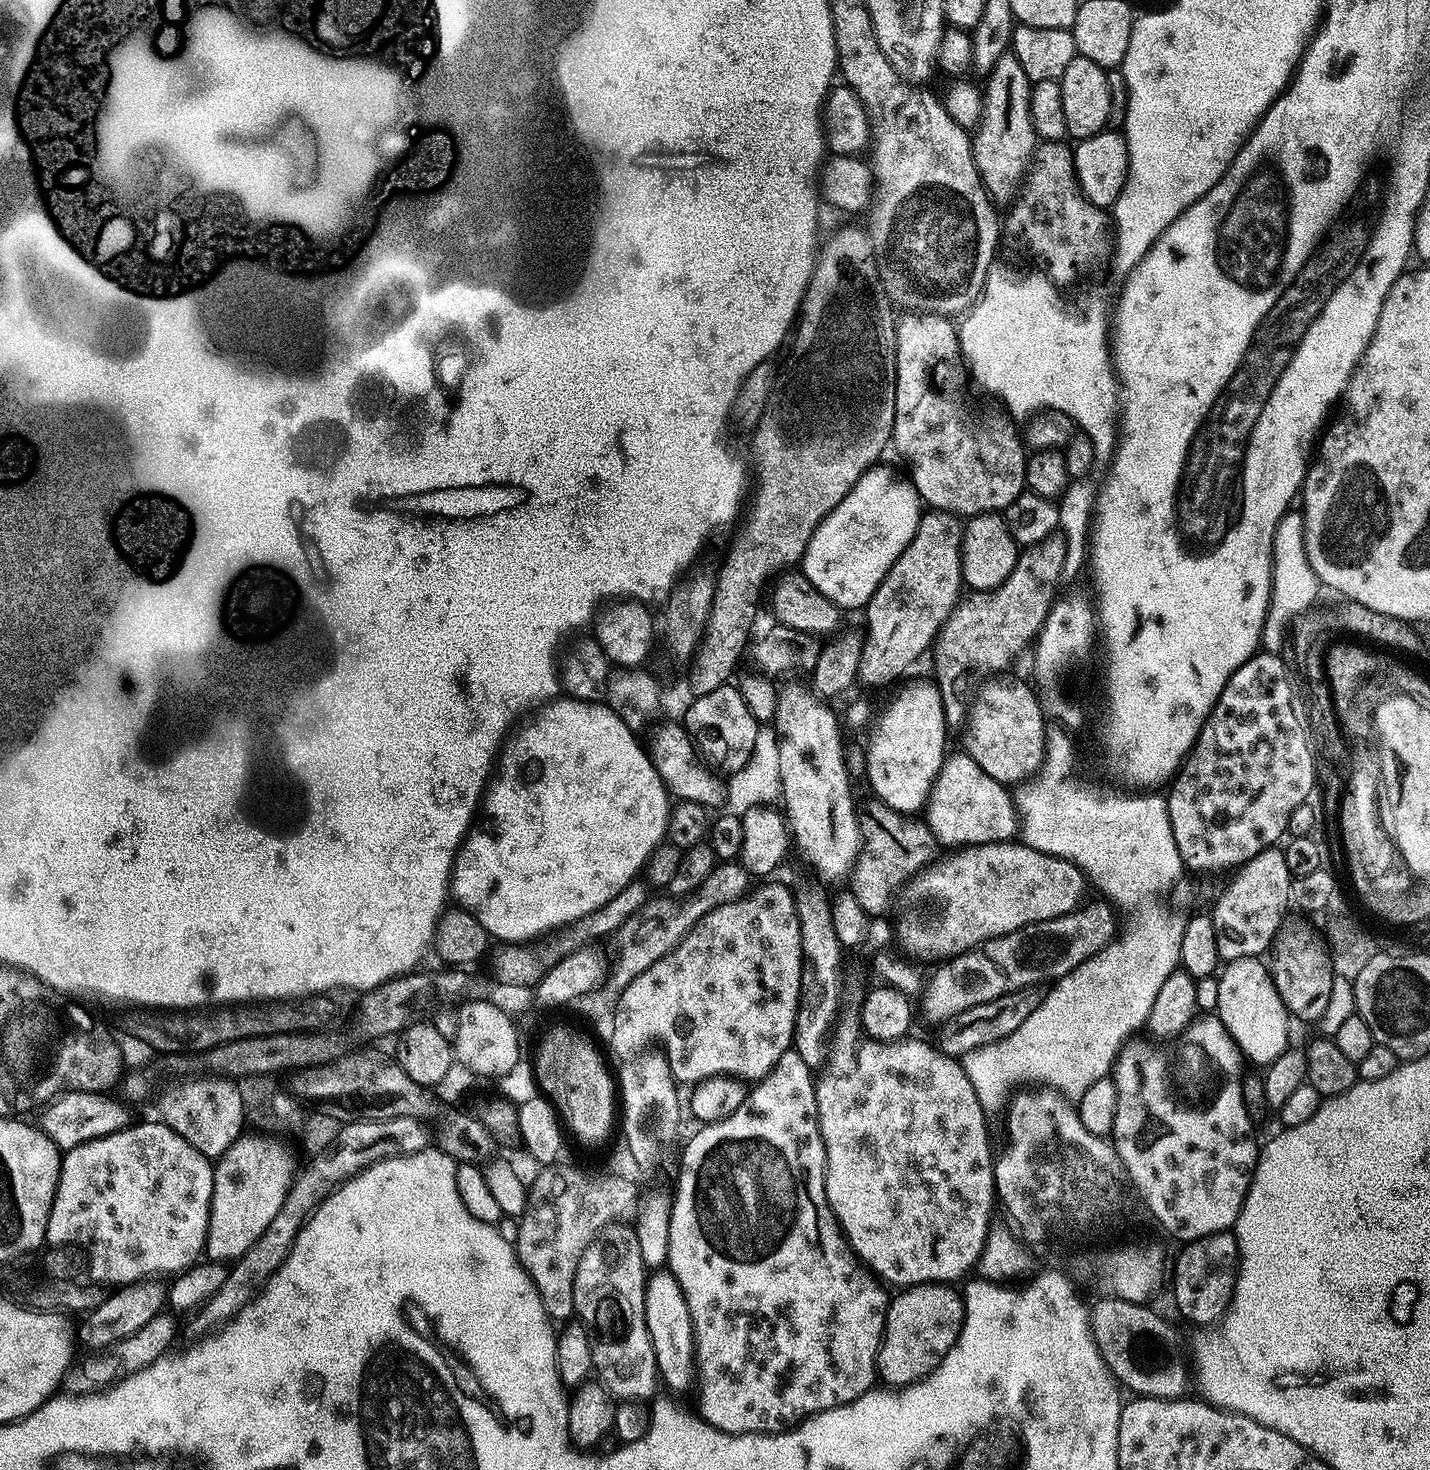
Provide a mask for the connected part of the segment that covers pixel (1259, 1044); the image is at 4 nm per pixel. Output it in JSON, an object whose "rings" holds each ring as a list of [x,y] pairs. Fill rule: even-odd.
{"rings":[[[1246,956],[1237,960],[1227,961],[1219,969],[1218,1006],[1216,1007],[1215,1015],[1219,1016],[1228,1033],[1236,1040],[1240,1051],[1244,1053],[1251,1063],[1253,1060],[1254,1063],[1261,1064],[1261,1066],[1273,1064],[1289,1047],[1288,1020],[1290,1021],[1290,1013],[1274,986],[1269,965],[1263,959]]]}

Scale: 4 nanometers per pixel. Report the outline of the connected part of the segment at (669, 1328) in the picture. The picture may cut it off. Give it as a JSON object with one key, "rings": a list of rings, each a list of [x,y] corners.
{"rings":[[[656,1270],[647,1277],[644,1285],[646,1298],[646,1326],[650,1330],[650,1338],[656,1355],[656,1371],[659,1379],[664,1380],[672,1388],[684,1388],[694,1380],[694,1357],[696,1341],[692,1338],[692,1319],[686,1306],[686,1298],[682,1294],[682,1286],[678,1286],[678,1278],[667,1270]]]}

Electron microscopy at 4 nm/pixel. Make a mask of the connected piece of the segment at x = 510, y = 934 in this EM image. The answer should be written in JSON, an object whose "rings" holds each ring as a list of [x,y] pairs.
{"rings":[[[553,698],[539,709],[540,713],[517,734],[516,740],[509,739],[503,745],[494,768],[494,775],[487,785],[482,797],[482,816],[484,821],[473,827],[464,837],[456,850],[456,859],[452,862],[450,892],[455,903],[464,908],[488,931],[489,937],[500,942],[528,942],[541,934],[572,924],[578,918],[590,914],[590,910],[598,910],[598,906],[606,906],[614,894],[618,894],[627,884],[633,883],[645,871],[645,865],[651,854],[665,839],[668,831],[668,809],[670,793],[664,787],[658,770],[652,764],[652,757],[642,745],[636,741],[637,733],[626,726],[623,718],[608,707],[607,703],[575,698]]]}

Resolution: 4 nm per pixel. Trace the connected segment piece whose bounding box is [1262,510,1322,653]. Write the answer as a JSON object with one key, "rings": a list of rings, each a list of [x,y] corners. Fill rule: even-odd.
{"rings":[[[1289,510],[1278,522],[1272,539],[1272,599],[1268,606],[1268,617],[1264,620],[1263,651],[1281,651],[1284,635],[1287,632],[1289,635],[1290,625],[1315,605],[1312,603],[1319,592],[1322,592],[1320,579],[1314,574],[1304,549],[1304,517],[1299,511]]]}

